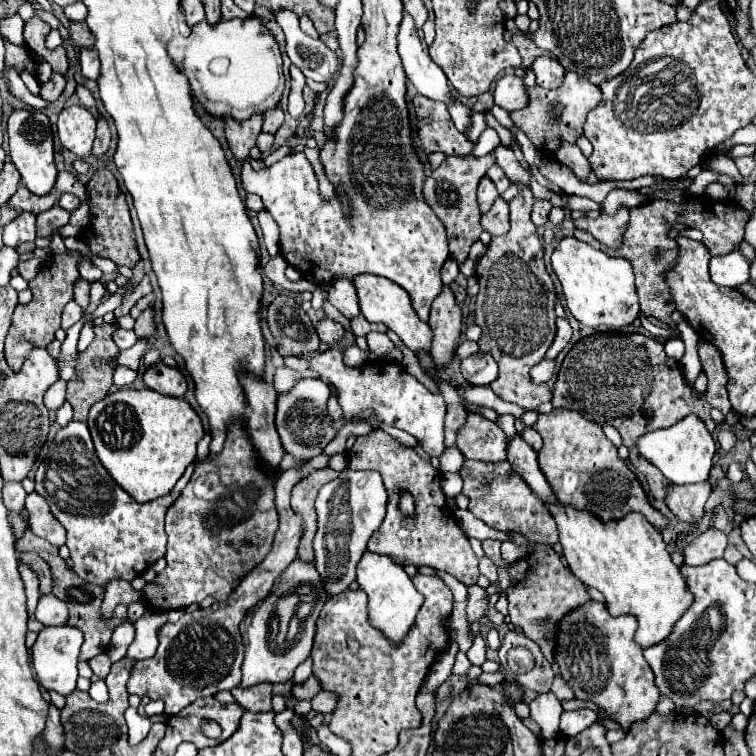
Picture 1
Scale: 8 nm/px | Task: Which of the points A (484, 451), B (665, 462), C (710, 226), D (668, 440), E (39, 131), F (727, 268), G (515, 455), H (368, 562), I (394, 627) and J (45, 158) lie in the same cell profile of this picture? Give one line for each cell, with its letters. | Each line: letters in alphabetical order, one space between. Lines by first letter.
A
B D
C
E J
F
G
H I

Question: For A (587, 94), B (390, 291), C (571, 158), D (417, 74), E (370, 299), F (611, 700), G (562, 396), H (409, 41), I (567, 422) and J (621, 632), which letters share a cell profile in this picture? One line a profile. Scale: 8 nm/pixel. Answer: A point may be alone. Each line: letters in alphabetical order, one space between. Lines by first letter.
A
B E
C
D H
F J
G
I

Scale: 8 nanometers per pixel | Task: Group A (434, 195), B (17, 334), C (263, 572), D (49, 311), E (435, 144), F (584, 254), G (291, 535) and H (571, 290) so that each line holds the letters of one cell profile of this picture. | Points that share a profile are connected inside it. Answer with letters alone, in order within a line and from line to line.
A
B D
C G
E
F H

